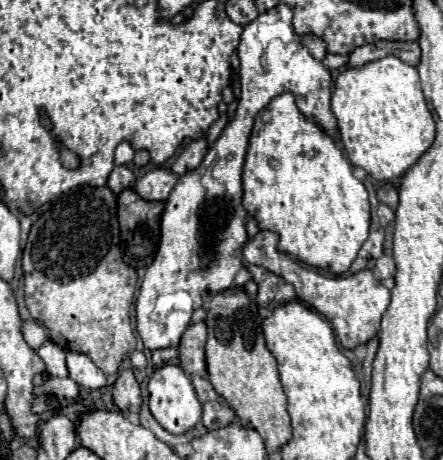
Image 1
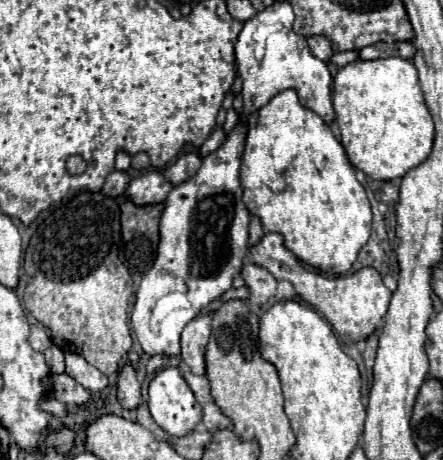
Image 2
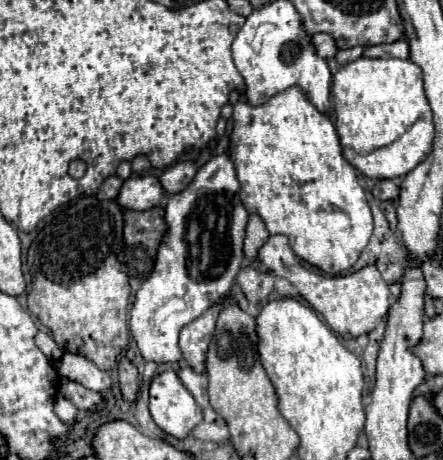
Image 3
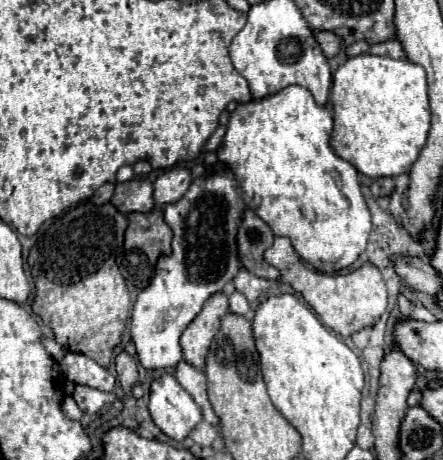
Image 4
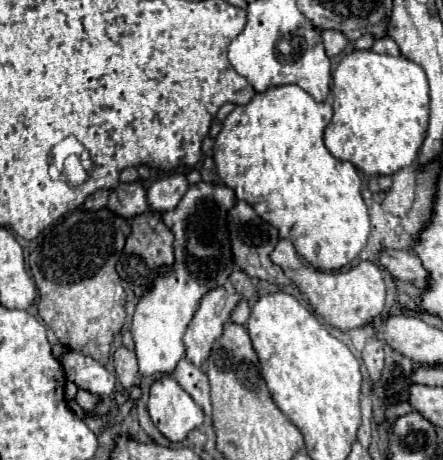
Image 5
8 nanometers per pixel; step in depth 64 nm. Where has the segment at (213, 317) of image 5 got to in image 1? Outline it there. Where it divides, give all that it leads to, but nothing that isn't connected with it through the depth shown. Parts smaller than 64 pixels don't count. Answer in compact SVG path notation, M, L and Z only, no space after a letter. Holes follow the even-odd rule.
M204 322L192 324L180 340L180 366L188 374L198 374L202 378L208 378L204 348L206 348L206 324Z

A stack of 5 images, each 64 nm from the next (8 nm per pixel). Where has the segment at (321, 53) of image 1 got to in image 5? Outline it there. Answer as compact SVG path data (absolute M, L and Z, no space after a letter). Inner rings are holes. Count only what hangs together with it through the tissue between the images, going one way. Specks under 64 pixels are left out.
M322 30L320 32L320 38L322 38L324 48L326 48L326 54L330 58L336 56L336 54L340 54L346 48L346 44L348 44L346 36L342 32L336 32L336 30Z

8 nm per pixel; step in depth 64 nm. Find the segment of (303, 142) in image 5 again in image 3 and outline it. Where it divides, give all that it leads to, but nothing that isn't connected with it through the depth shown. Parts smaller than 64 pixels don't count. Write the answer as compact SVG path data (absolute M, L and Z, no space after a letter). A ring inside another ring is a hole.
M292 86L272 96L262 106L248 106L244 100L234 104L234 130L230 134L230 156L242 186L242 202L248 212L258 214L270 234L284 234L296 256L326 274L346 272L366 248L372 236L372 212L366 194L358 184L356 168L342 156L338 134L328 116L318 112L302 88Z

